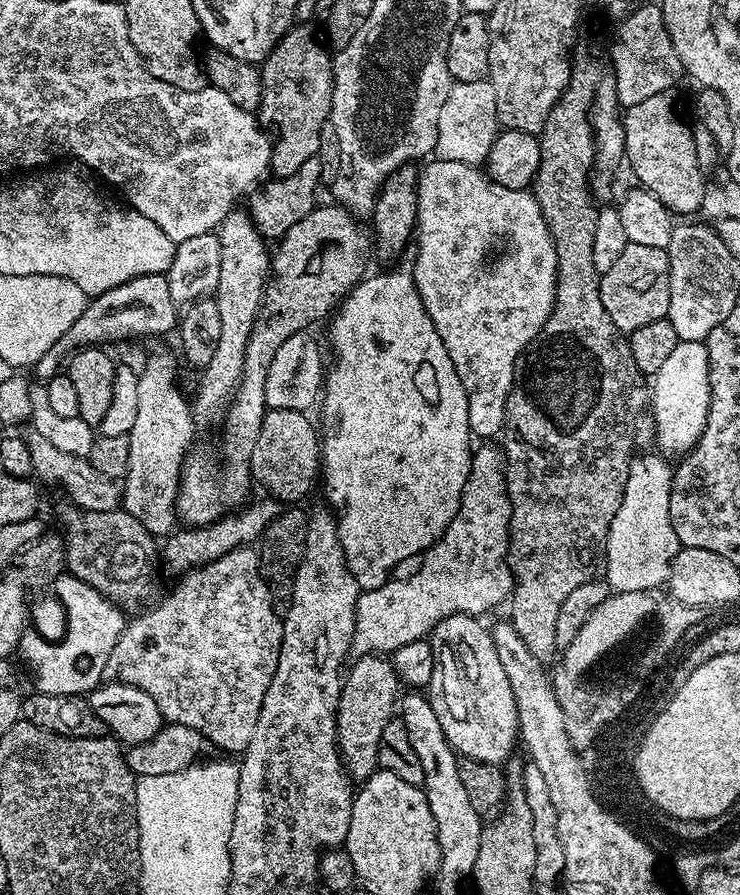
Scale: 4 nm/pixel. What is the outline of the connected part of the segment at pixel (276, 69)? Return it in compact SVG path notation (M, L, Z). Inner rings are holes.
M304 22L297 23L289 28L288 33L272 47L268 57L259 65L262 98L258 116L265 125L273 124L276 127L272 145L272 166L270 169L273 177L294 174L294 170L298 170L304 163L317 159L322 126L330 120L332 115L333 53L331 51L327 52L320 45L319 38L308 28L311 27Z

